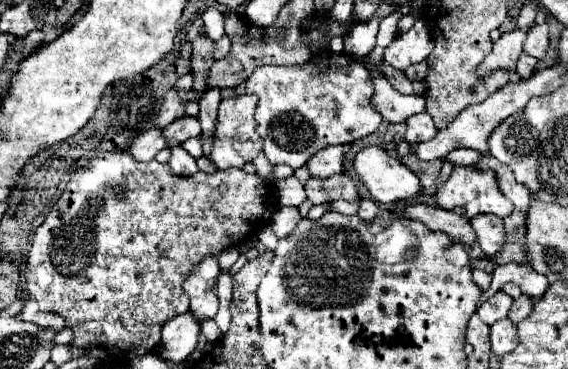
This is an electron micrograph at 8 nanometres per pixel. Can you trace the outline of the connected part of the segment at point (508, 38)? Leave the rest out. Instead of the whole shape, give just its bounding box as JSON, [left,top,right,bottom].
[478,31,526,77]

